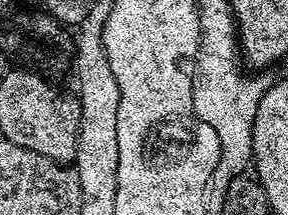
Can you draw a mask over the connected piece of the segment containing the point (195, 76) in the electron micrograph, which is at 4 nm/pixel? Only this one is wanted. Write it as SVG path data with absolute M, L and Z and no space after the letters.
M211 20L211 32L205 32L205 42L199 42L199 50L193 57L194 63L199 65L190 69L191 89L193 90L193 110L199 113L202 120L207 120L209 126L217 130L217 142L223 144L223 159L220 160L215 171L214 183L226 190L232 176L240 175L243 168L248 167L249 153L251 151L251 131L255 121L255 106L261 102L265 91L265 84L256 80L250 71L239 72L241 53L239 50L239 37L235 31L233 20Z

